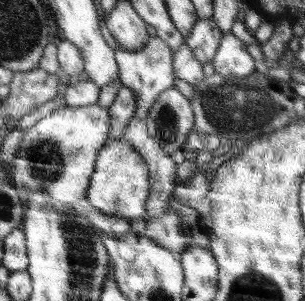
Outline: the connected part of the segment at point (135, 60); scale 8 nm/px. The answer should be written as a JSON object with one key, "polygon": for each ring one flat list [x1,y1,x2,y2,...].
{"polygon":[[159,36,151,37,139,51,127,51,123,48,115,50,118,57,122,86,127,86,135,94,135,118,146,122,149,108,155,104,159,93,174,86,173,50]]}

